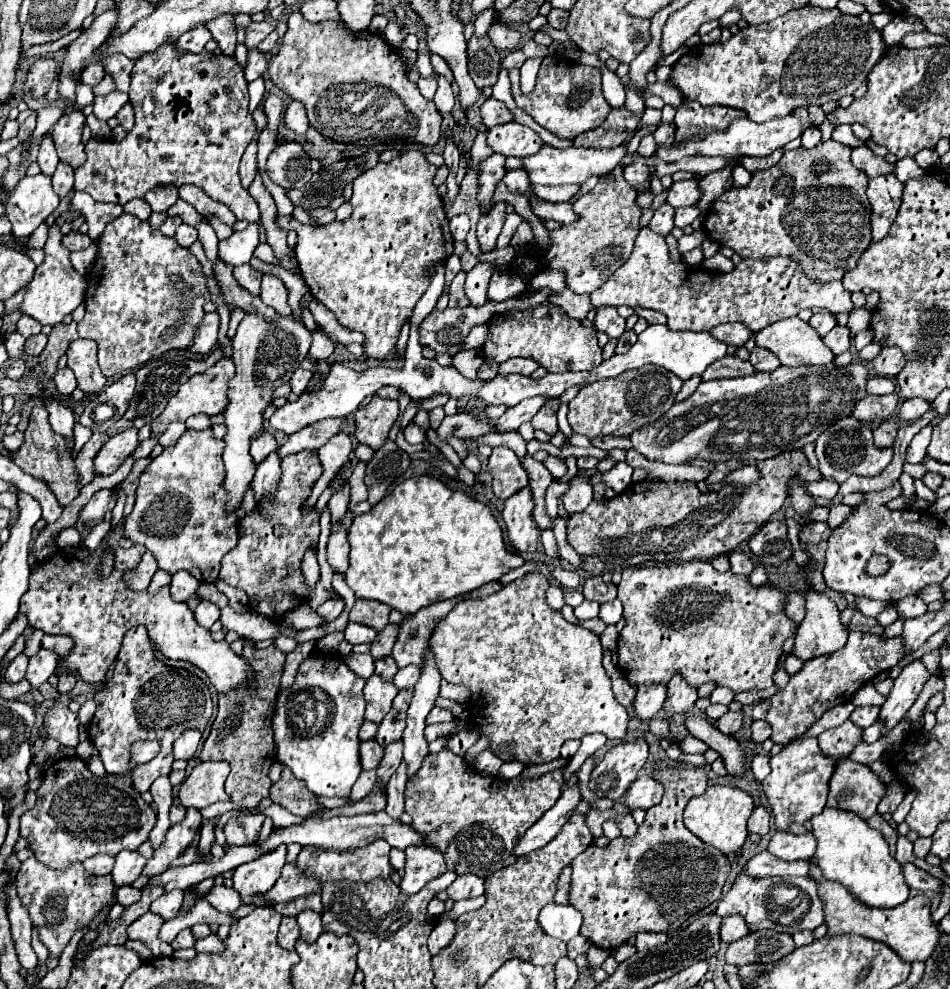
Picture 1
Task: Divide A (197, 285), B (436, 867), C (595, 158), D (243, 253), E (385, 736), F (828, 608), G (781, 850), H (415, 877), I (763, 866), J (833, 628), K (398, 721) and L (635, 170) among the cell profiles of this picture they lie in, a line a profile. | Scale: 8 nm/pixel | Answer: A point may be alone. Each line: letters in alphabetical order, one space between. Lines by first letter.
A
B H
C
D
E K
F J
G
I
L

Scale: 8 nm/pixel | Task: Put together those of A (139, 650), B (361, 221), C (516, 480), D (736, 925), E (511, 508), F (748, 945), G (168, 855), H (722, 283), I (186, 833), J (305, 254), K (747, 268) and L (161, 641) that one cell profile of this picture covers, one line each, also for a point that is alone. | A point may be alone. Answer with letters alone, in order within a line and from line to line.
A
B J
C
D
E
F
G I
H K
L

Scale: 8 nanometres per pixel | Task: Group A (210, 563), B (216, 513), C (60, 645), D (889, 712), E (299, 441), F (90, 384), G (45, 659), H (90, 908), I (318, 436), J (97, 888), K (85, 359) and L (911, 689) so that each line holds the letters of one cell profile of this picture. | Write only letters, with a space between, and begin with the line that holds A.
A B
C
D L
E I
F K
G
H J

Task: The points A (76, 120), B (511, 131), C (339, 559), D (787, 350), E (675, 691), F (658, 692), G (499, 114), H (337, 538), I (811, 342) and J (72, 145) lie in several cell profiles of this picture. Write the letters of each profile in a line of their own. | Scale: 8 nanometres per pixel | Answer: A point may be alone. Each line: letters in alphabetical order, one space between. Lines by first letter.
A J
B
C H
D I
E
F
G

